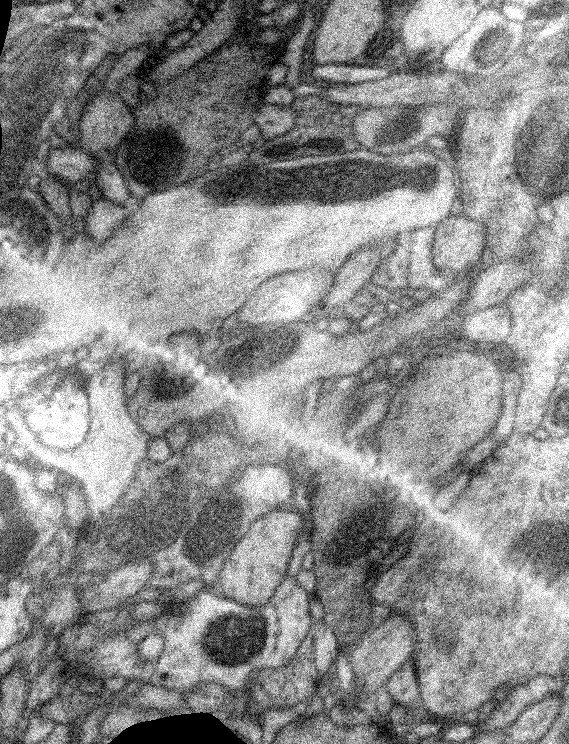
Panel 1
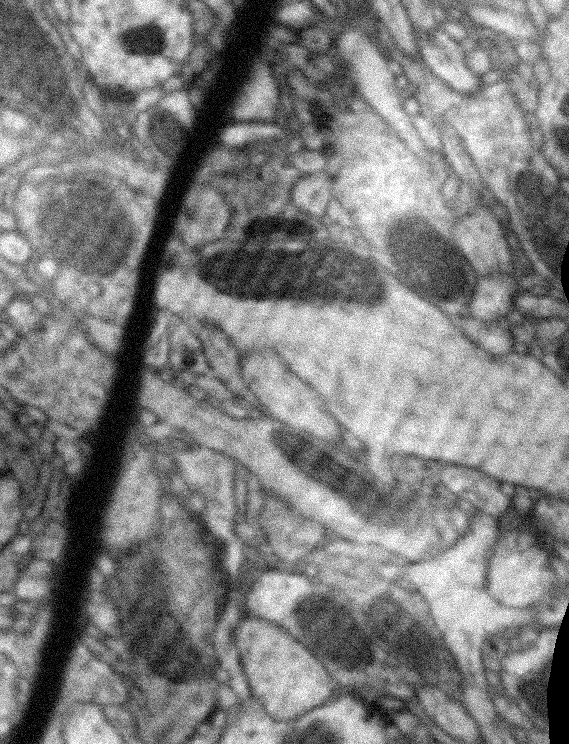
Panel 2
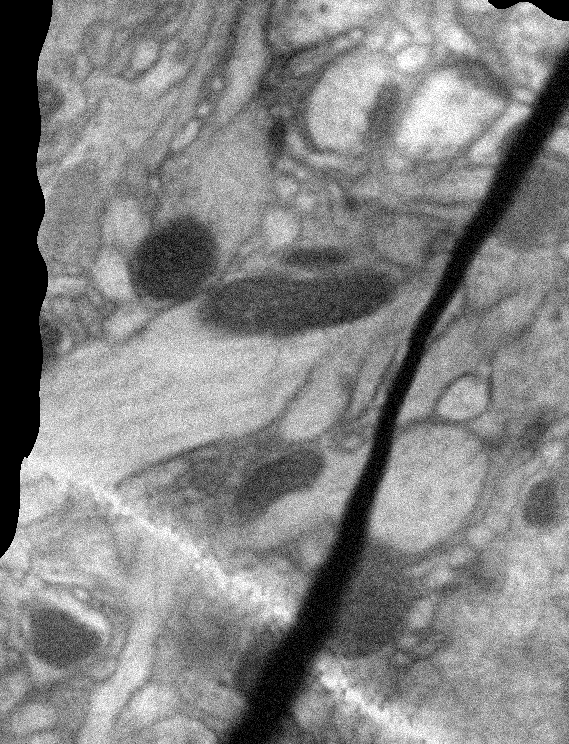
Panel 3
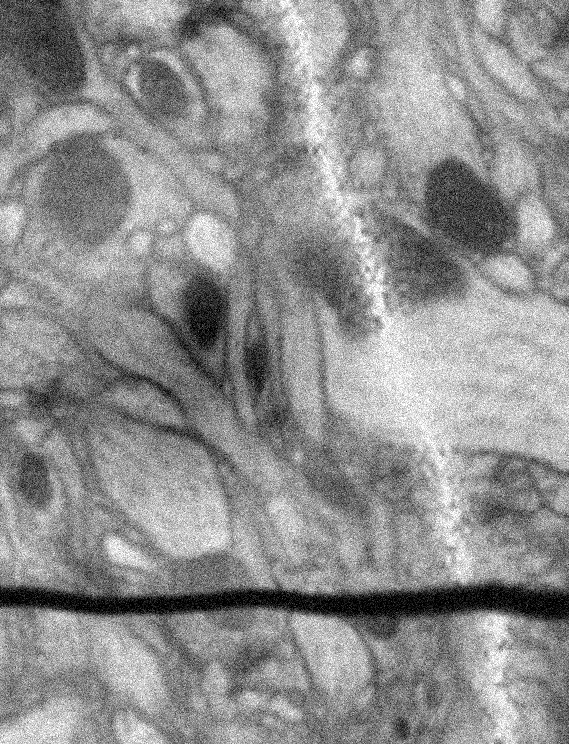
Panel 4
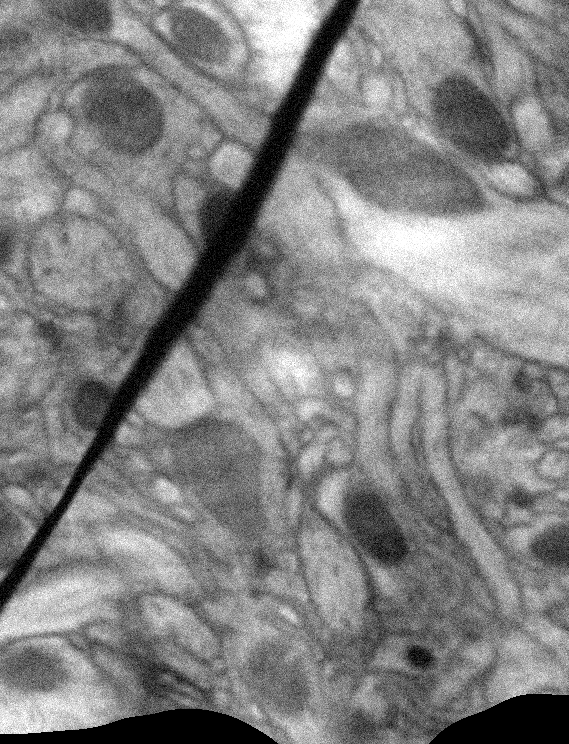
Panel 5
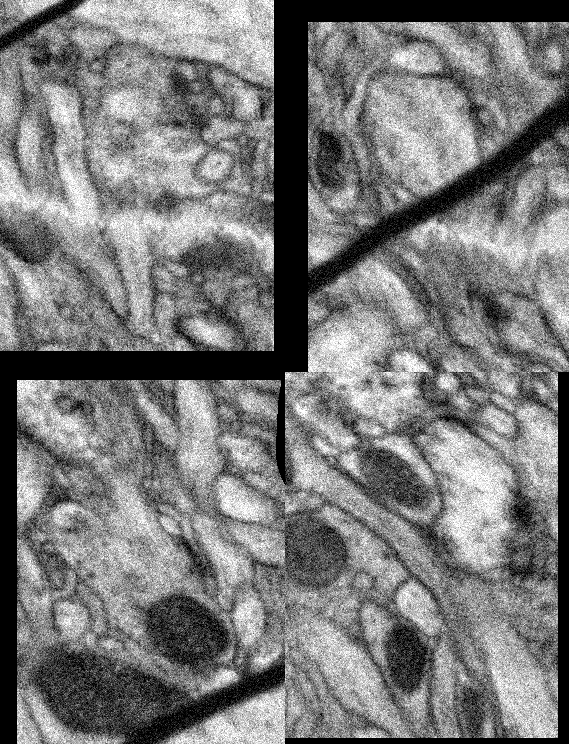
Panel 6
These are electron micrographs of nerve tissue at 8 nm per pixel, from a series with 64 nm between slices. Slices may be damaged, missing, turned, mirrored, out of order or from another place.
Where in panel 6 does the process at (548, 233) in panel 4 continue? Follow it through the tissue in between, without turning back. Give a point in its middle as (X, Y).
(251, 613)

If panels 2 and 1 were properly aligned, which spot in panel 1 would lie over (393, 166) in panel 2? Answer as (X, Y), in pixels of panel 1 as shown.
(200, 87)

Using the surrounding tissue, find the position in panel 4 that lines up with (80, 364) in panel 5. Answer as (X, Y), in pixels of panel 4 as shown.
(19, 437)

